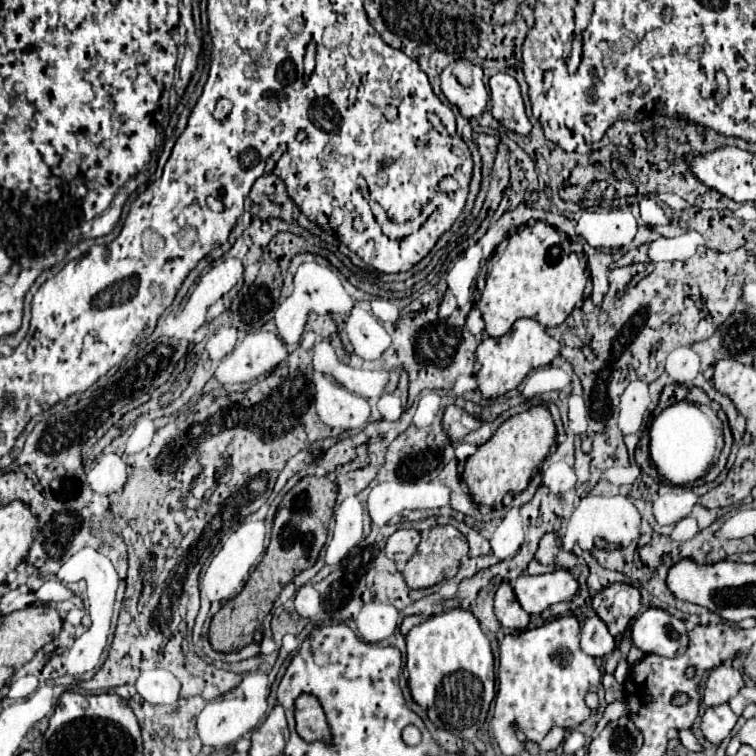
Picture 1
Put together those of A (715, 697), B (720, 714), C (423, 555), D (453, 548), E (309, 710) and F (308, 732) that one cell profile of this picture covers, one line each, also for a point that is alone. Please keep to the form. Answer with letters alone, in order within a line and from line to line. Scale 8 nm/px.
A
B
C D
E F

